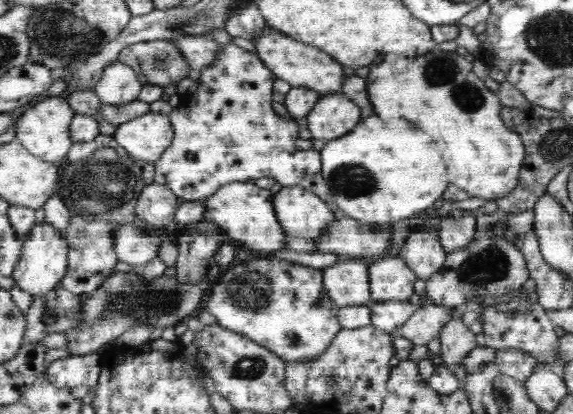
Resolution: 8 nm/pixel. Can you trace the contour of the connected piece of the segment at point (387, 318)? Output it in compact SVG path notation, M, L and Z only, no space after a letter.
M389 301L368 305L372 314L371 325L388 334L398 330L418 309L408 301Z

